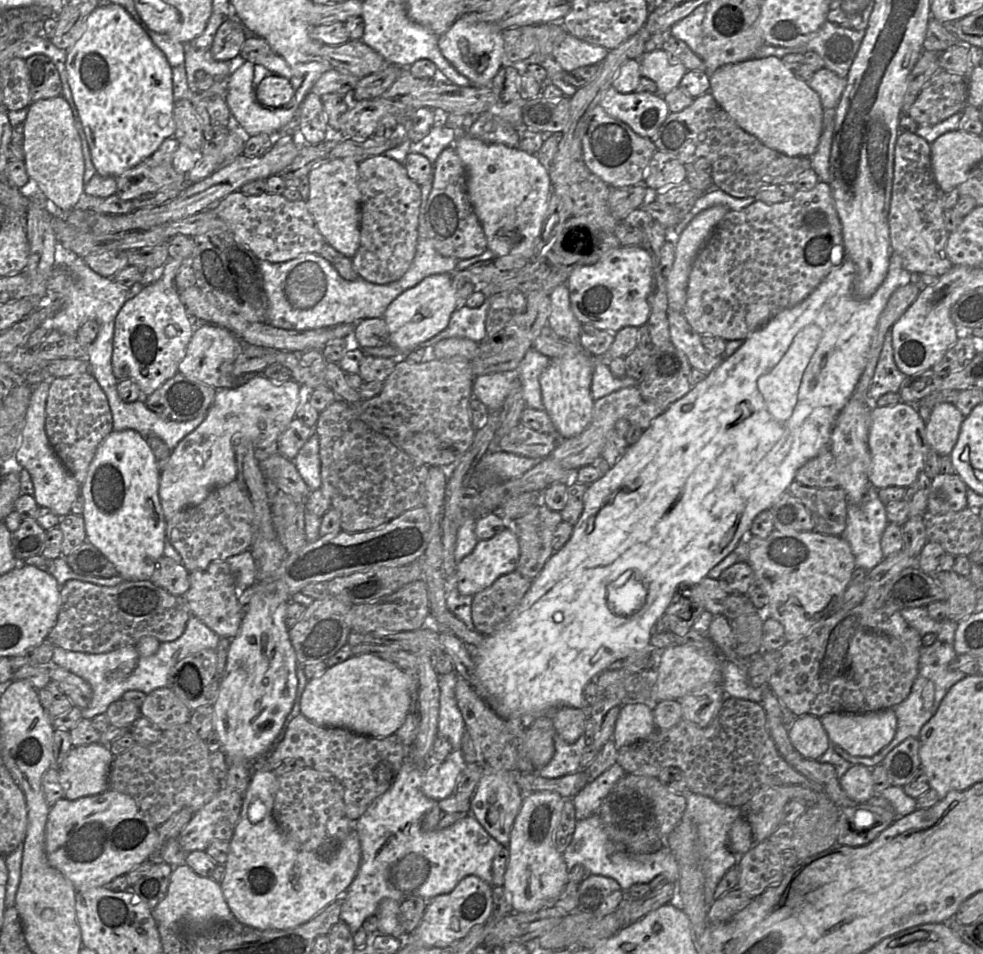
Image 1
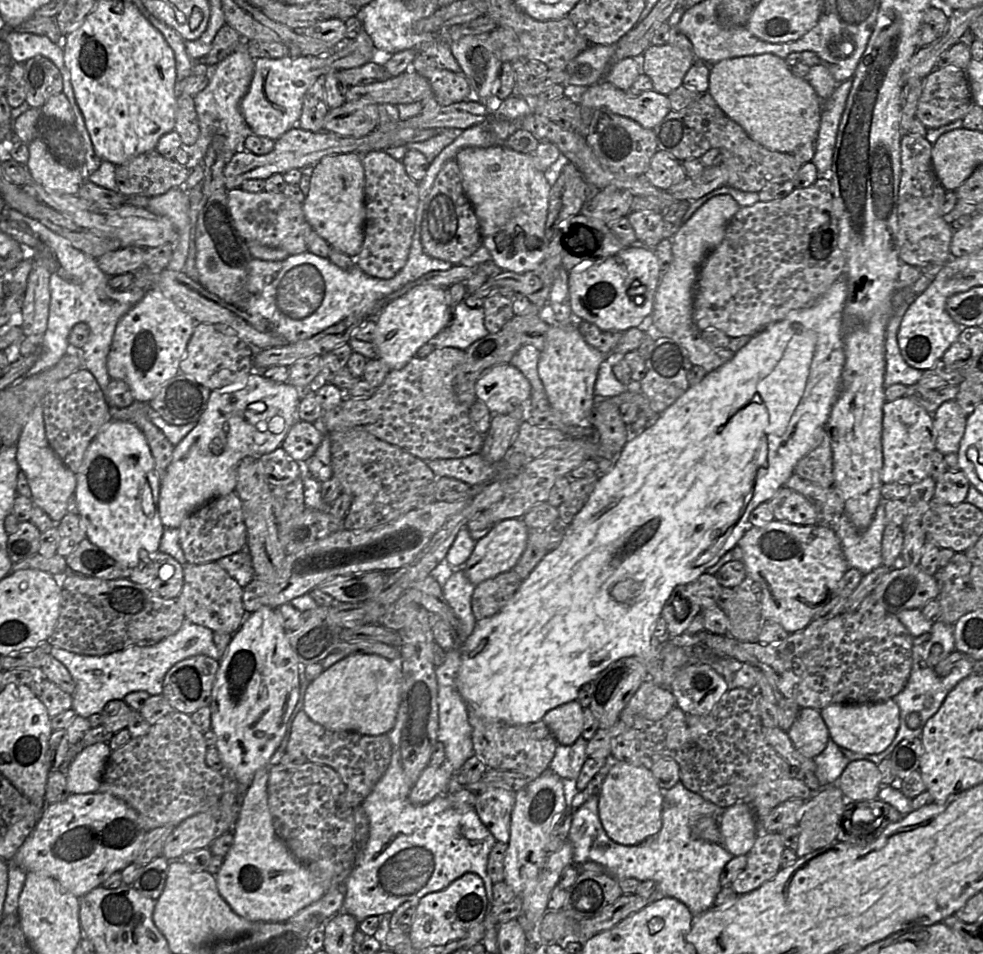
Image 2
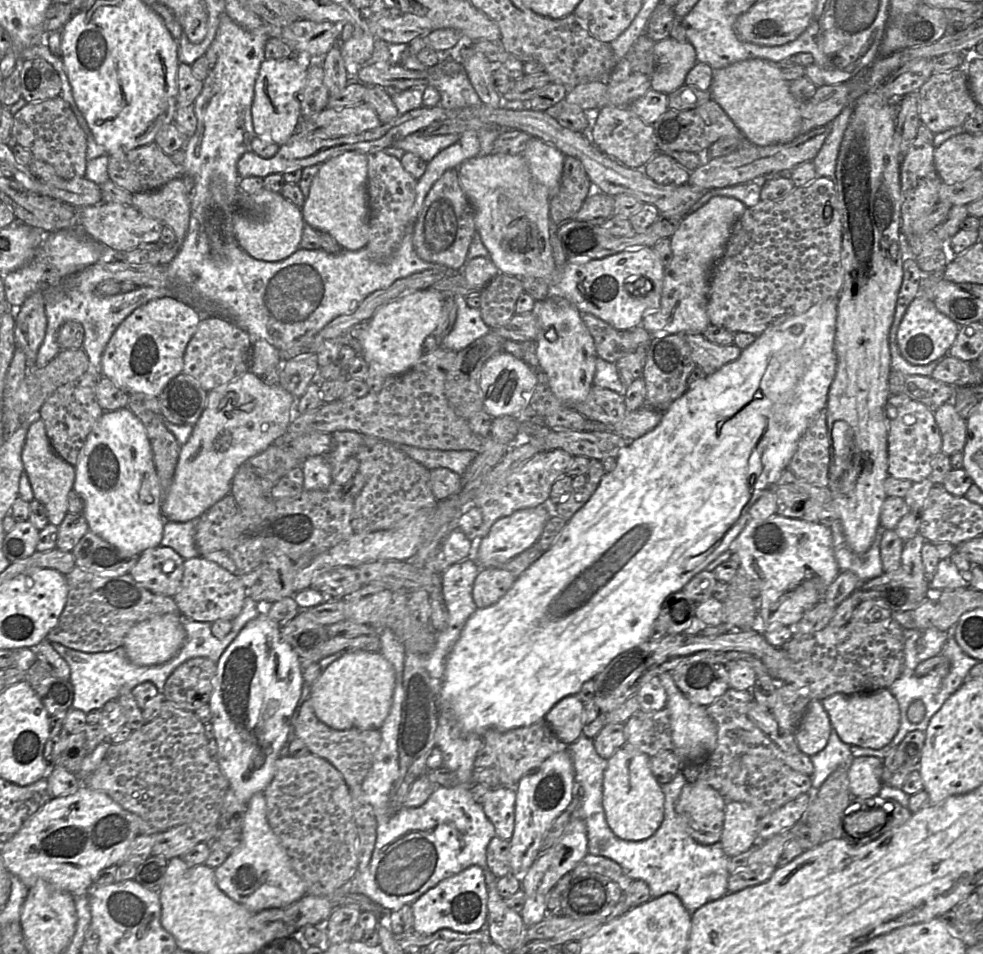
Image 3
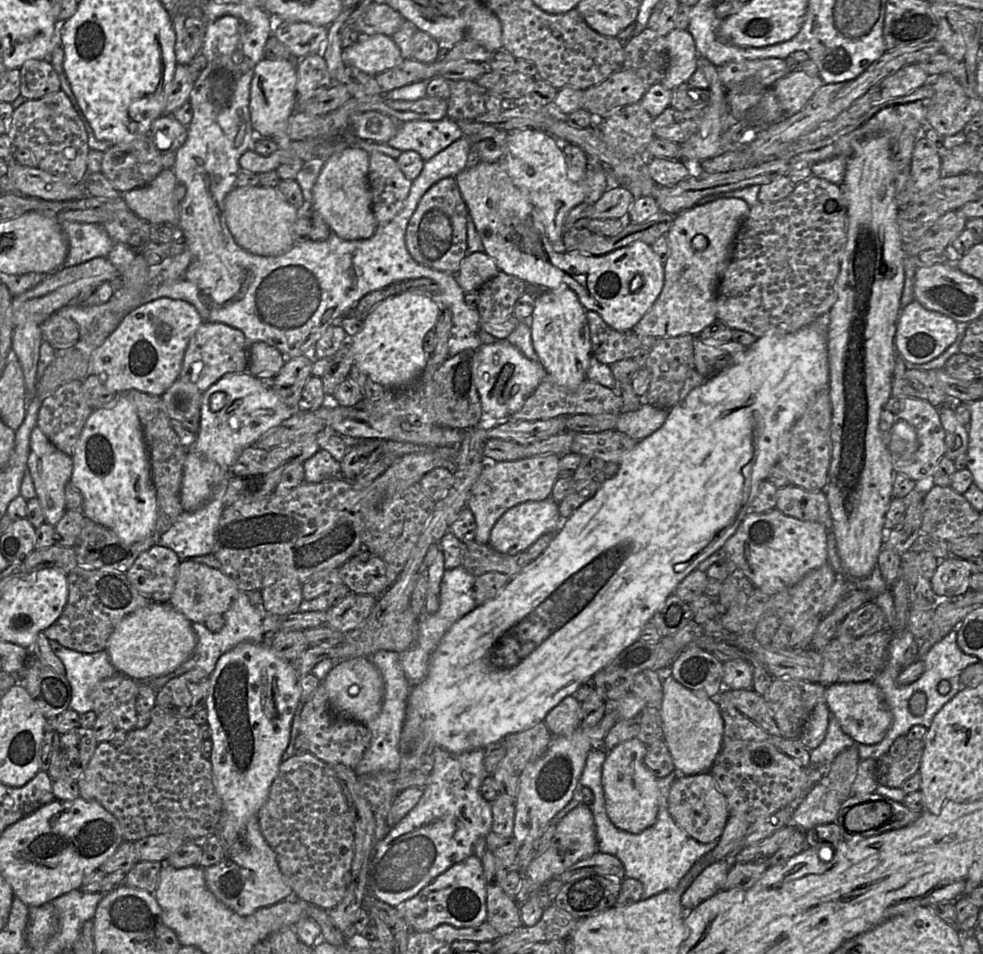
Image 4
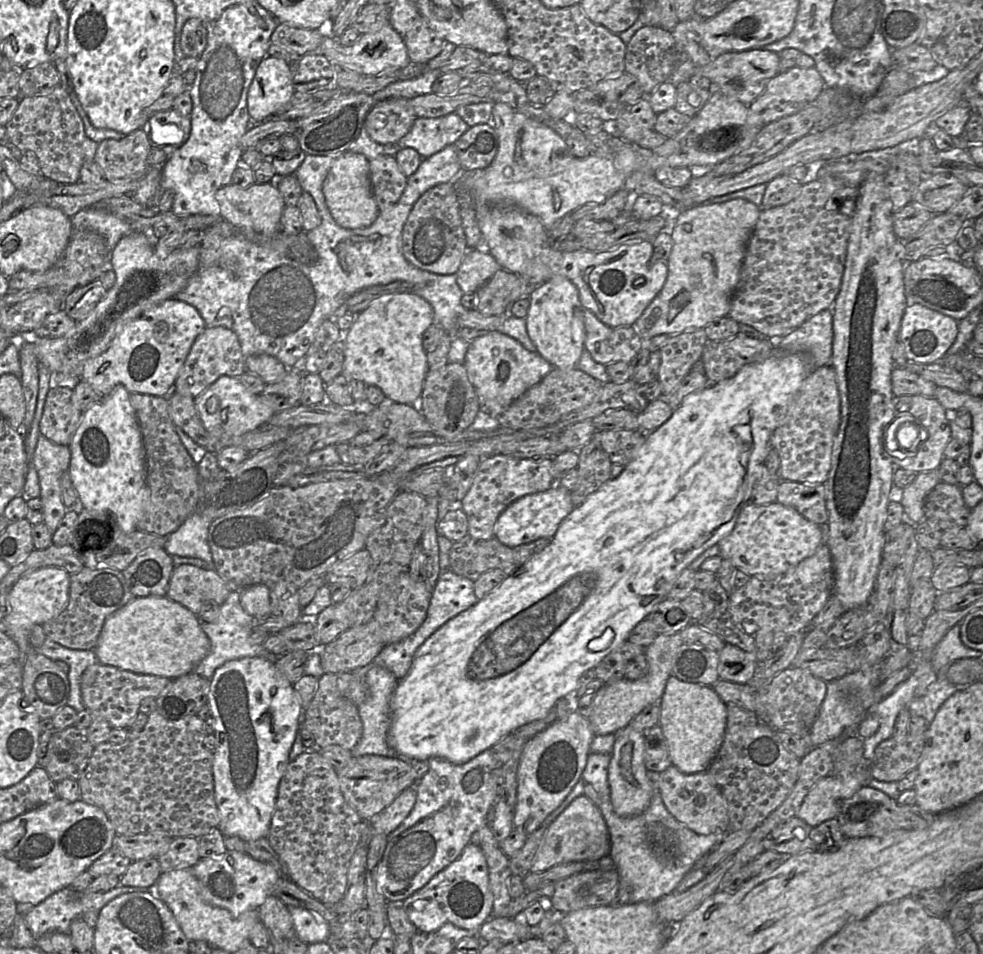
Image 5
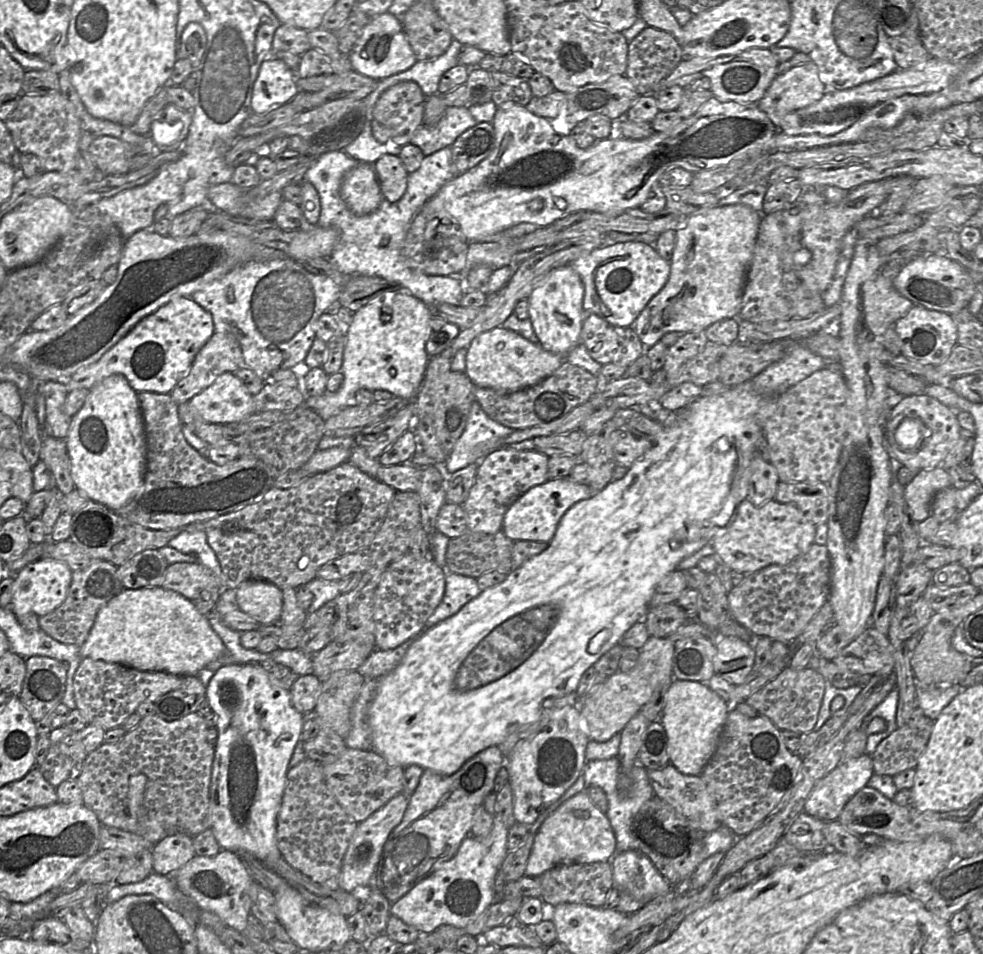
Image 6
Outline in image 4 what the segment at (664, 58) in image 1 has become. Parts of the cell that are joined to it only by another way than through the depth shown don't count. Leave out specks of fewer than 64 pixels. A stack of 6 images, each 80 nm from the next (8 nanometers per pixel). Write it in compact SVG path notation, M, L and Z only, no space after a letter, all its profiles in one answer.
M674 28L665 39L669 65L661 83L667 89L673 90L688 82L696 71L699 54L694 38L688 30Z

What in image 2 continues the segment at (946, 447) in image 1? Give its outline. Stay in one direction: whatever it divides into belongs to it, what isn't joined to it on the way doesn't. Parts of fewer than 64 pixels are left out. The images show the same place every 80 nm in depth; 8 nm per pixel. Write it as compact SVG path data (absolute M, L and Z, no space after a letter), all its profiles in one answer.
M956 400L945 401L932 415L936 432L936 450L943 455L957 453L965 431L967 416Z

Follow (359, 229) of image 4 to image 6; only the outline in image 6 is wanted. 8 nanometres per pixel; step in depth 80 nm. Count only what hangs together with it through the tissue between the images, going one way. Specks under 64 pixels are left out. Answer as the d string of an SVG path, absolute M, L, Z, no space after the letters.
M359 163L344 175L341 197L355 215L367 215L378 208L382 194L371 164Z

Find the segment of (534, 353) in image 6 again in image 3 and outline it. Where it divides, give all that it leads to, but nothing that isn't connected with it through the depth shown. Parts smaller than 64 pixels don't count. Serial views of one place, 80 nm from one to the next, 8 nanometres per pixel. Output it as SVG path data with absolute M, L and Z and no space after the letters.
M502 351L488 359L480 373L479 387L483 409L494 419L502 416L518 416L528 405L537 385L537 373L523 360Z

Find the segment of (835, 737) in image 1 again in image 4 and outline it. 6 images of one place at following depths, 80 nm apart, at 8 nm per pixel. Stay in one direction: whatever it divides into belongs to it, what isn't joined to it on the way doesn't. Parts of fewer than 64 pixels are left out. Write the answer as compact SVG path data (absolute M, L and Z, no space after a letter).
M873 681L832 684L826 688L823 701L838 720L842 730L854 740L855 744L872 745L880 742L892 722L892 713L884 695Z

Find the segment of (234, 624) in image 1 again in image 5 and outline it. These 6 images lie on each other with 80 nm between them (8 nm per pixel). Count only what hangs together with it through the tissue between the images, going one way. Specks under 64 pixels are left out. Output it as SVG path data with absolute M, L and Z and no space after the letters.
M180 564L172 572L166 596L198 615L207 601L221 606L230 592L214 569Z

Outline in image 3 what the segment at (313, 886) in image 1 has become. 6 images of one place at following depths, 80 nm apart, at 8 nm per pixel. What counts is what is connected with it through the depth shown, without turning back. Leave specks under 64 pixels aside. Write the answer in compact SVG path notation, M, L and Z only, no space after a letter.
M263 792L254 794L247 803L241 828L240 846L214 869L219 889L249 911L282 908L306 895L305 884L293 869L291 859L267 819Z

